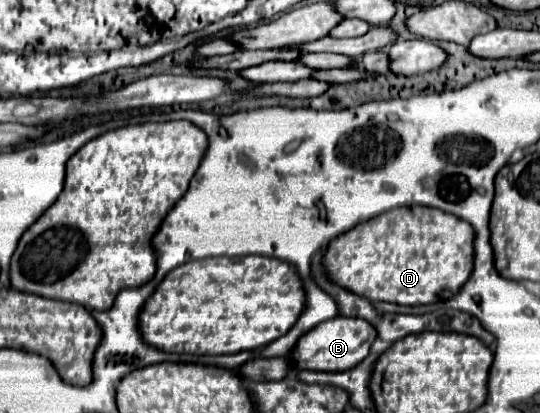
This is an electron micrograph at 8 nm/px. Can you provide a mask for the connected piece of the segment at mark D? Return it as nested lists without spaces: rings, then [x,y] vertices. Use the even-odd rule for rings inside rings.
[[[406,206],[388,210],[340,234],[340,238],[328,244],[326,254],[322,258],[322,266],[334,284],[362,298],[368,298],[370,302],[394,302],[404,306],[434,304],[456,296],[462,284],[468,280],[474,256],[472,244],[474,244],[474,230],[468,222],[460,220],[458,216],[428,206]]]

